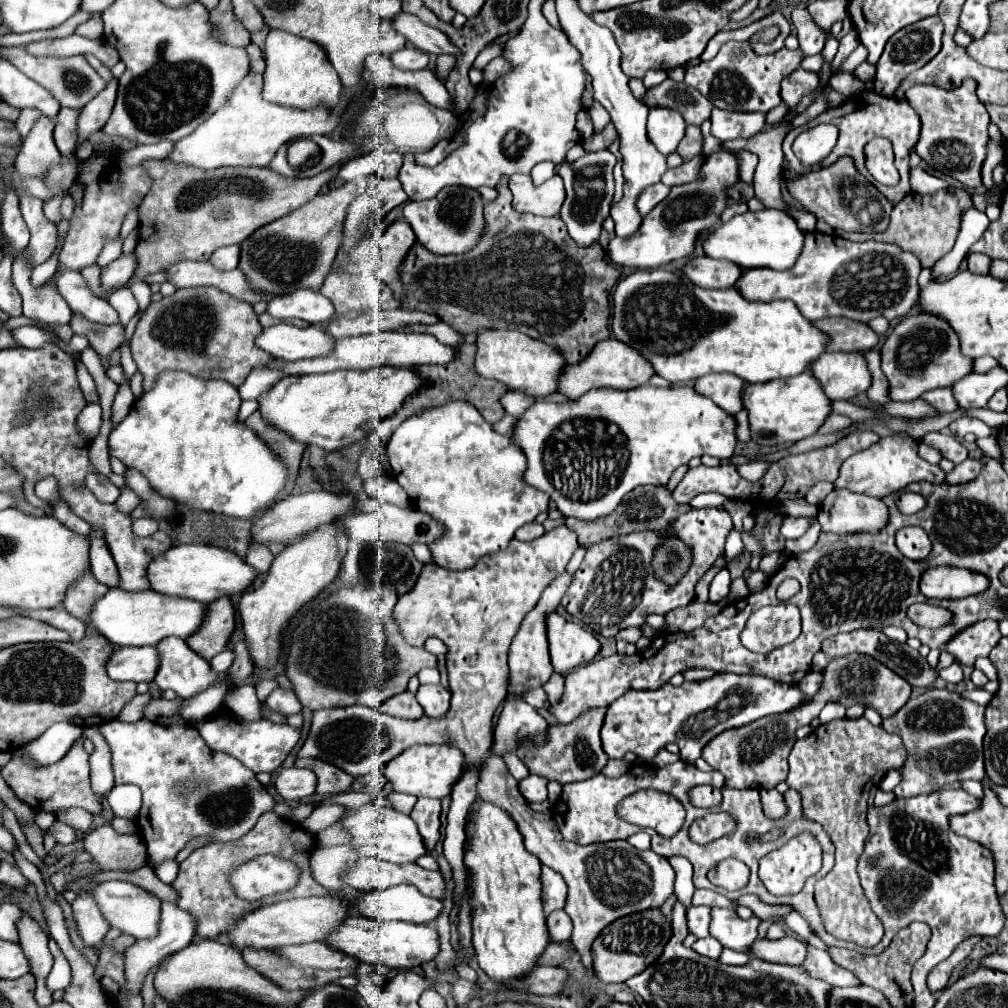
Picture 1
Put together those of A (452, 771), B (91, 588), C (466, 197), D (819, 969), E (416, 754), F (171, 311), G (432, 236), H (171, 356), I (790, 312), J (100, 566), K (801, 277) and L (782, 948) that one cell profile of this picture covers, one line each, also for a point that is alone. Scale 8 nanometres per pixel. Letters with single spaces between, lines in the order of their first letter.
A E
B
C G
D
F H
I
J
K
L

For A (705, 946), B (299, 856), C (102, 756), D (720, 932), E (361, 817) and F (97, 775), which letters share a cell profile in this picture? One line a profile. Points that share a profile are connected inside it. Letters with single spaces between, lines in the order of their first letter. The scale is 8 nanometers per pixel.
A
B
C F
D
E

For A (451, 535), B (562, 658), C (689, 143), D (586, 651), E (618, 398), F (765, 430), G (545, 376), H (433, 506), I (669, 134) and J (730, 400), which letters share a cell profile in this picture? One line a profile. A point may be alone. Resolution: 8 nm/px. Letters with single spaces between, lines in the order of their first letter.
A H
B D
C
E
F
G
I
J

